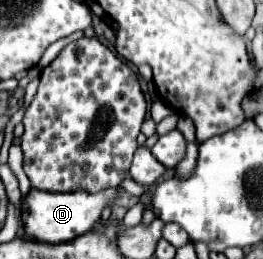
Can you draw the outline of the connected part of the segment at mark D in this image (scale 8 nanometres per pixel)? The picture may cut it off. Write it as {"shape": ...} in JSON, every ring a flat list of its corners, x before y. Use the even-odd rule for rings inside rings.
{"shape":[[31,189,21,199,21,221,25,223,25,235,45,243,65,243,75,239,77,235,87,233,95,221,101,219,101,211,105,205,113,205,117,191,107,189,107,193,49,193]]}

